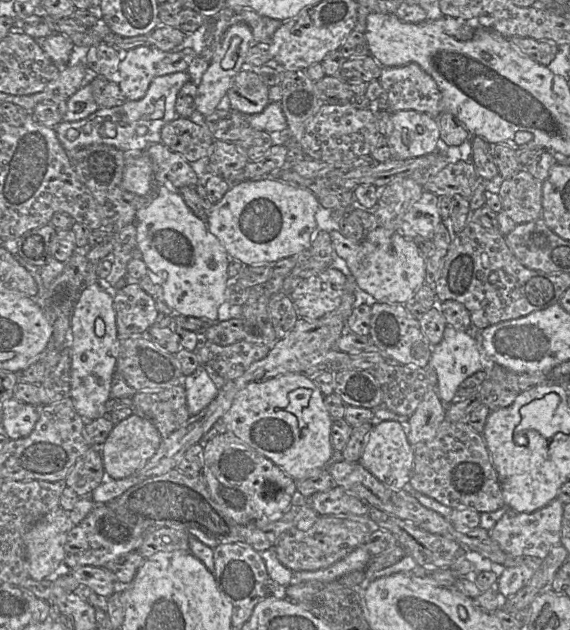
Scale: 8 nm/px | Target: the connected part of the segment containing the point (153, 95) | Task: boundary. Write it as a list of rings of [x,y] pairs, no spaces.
[[[187,72],[156,75],[142,99],[126,100],[122,105],[112,108],[99,107],[96,112],[79,121],[63,120],[54,131],[68,154],[93,144],[106,144],[122,151],[145,151],[149,145],[162,142],[161,130],[165,124],[177,117],[175,109],[177,96],[189,81],[190,76]]]

